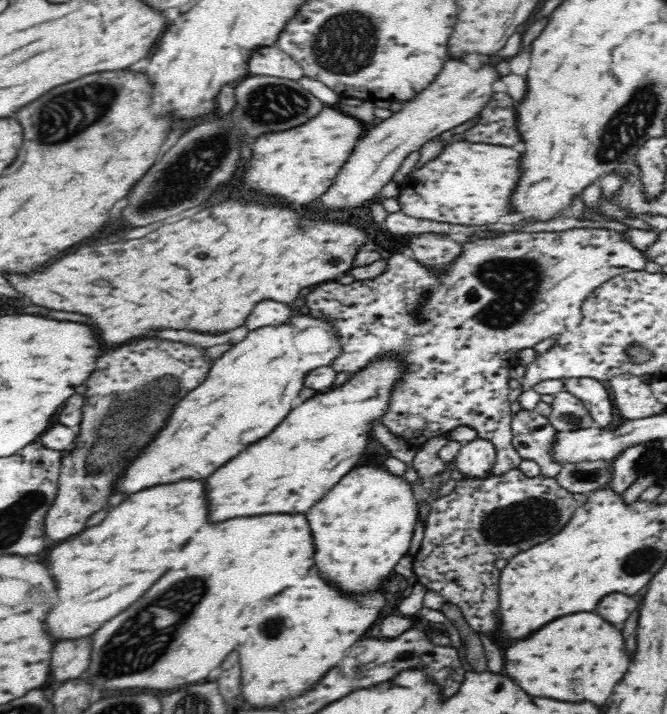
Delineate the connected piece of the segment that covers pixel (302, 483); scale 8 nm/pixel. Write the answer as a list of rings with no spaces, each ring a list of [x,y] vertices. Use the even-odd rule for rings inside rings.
[[[382,353],[353,372],[345,382],[319,391],[304,404],[290,410],[290,414],[266,438],[250,444],[234,460],[218,468],[208,480],[212,500],[212,520],[226,520],[232,516],[250,516],[266,512],[306,512],[320,500],[351,468],[366,459],[372,447],[372,428],[390,411],[396,384],[404,380],[406,363],[398,353]]]

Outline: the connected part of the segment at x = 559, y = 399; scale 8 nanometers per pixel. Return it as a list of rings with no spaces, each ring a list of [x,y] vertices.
[[[562,391],[551,403],[550,422],[558,432],[579,431],[596,426],[584,403],[573,394]]]

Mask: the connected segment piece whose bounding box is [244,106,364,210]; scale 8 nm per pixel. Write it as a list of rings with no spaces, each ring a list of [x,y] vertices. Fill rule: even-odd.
[[[326,106],[318,116],[290,132],[262,136],[254,144],[254,158],[246,168],[244,184],[256,192],[282,194],[288,204],[294,204],[298,210],[304,209],[309,202],[328,192],[344,164],[352,158],[362,134],[364,126],[358,118],[334,106]]]

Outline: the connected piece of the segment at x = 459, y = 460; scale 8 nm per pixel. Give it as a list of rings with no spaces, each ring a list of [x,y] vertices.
[[[476,438],[460,448],[454,462],[459,476],[481,479],[494,468],[495,456],[491,442]]]

